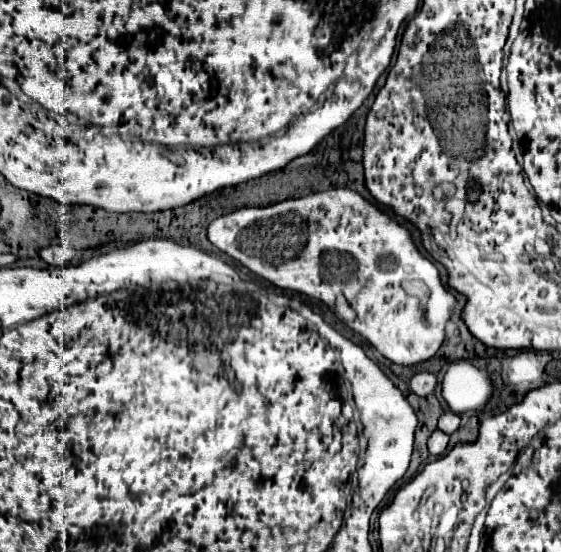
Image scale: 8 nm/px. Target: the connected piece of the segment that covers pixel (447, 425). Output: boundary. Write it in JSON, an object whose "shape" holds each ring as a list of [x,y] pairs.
{"shape":[[[445,412],[441,418],[439,418],[439,430],[443,430],[445,434],[453,434],[457,428],[459,428],[459,416],[453,414],[453,412]]]}

